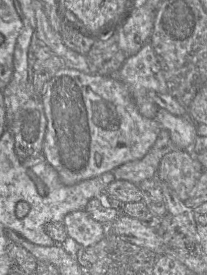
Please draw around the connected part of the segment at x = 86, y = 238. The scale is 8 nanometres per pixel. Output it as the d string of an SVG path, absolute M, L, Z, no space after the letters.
M85 210L68 213L63 224L68 236L83 247L98 243L107 234L107 227L94 220Z

